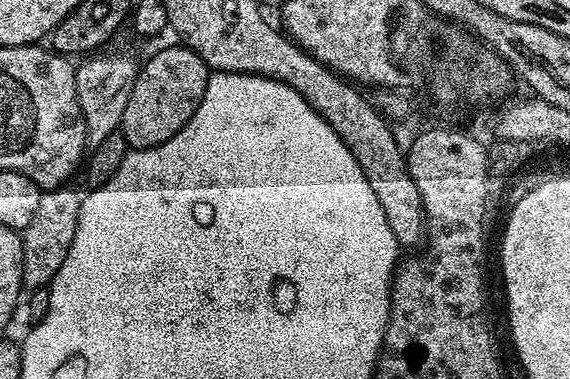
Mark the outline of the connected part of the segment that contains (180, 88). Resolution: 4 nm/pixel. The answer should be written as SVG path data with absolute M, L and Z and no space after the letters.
M176 46L165 47L140 64L119 128L130 148L147 149L175 137L203 101L211 74L209 66L190 47Z

